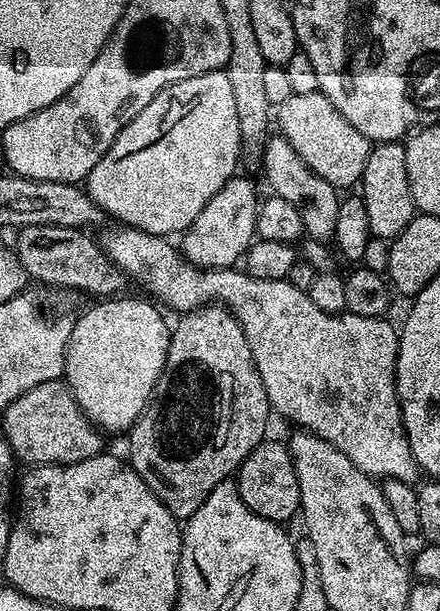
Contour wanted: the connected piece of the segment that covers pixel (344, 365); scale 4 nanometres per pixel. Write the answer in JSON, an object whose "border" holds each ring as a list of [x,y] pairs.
{"border":[[[111,226],[115,227],[109,228],[103,236],[98,236],[97,242],[99,246],[107,254],[109,261],[119,267],[131,283],[140,283],[148,291],[148,293],[146,292],[148,296],[156,295],[156,297],[151,297],[158,300],[160,304],[168,303],[175,310],[175,313],[195,311],[199,307],[208,305],[222,305],[231,312],[232,317],[239,322],[245,337],[249,341],[249,349],[253,353],[253,361],[257,365],[257,373],[261,373],[261,381],[265,385],[267,400],[271,402],[272,412],[276,416],[284,415],[289,422],[295,423],[291,425],[294,425],[296,428],[311,431],[317,437],[329,441],[329,445],[333,445],[341,453],[345,453],[345,457],[349,457],[349,461],[353,461],[353,465],[357,465],[357,469],[361,469],[366,475],[372,476],[376,480],[400,479],[410,484],[416,482],[415,475],[418,476],[420,470],[413,453],[409,449],[409,441],[403,428],[403,414],[399,408],[399,394],[395,391],[395,366],[397,365],[397,353],[399,352],[399,331],[396,324],[394,327],[393,324],[386,323],[388,320],[383,317],[374,319],[373,317],[361,317],[360,315],[352,315],[350,313],[330,315],[321,309],[317,309],[317,305],[313,305],[313,301],[307,296],[305,291],[297,289],[292,283],[288,283],[286,279],[258,279],[247,274],[246,270],[236,269],[235,267],[199,267],[196,263],[189,262],[184,257],[182,250],[176,244],[175,247],[171,244],[174,242],[170,238],[161,235],[150,235],[144,231],[138,231],[136,227]]]}

